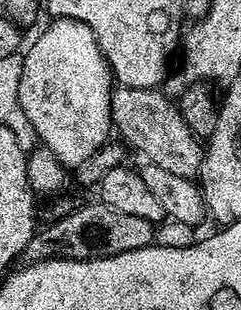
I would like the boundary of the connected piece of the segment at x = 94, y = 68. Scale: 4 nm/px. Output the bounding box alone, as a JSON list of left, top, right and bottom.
[20,18,112,168]

